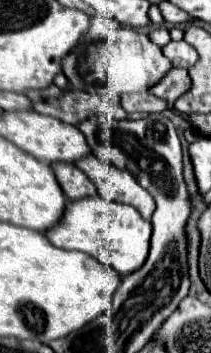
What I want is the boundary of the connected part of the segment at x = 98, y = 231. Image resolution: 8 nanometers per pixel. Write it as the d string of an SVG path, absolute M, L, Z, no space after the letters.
M100 194L72 200L66 206L66 214L56 226L44 232L46 238L64 250L80 250L98 258L108 268L116 270L120 276L132 274L140 264L144 264L150 248L152 224L144 220L136 208L112 200L104 200Z

